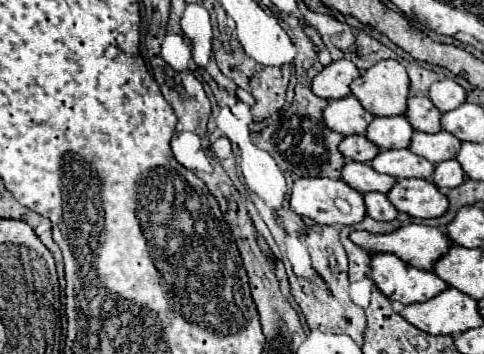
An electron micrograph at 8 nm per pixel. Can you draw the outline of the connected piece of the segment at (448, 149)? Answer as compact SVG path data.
M417 131L411 139L411 145L409 145L409 149L415 155L425 157L433 165L439 161L445 161L445 159L455 159L459 147L461 147L461 141L447 131L439 131L433 135Z

